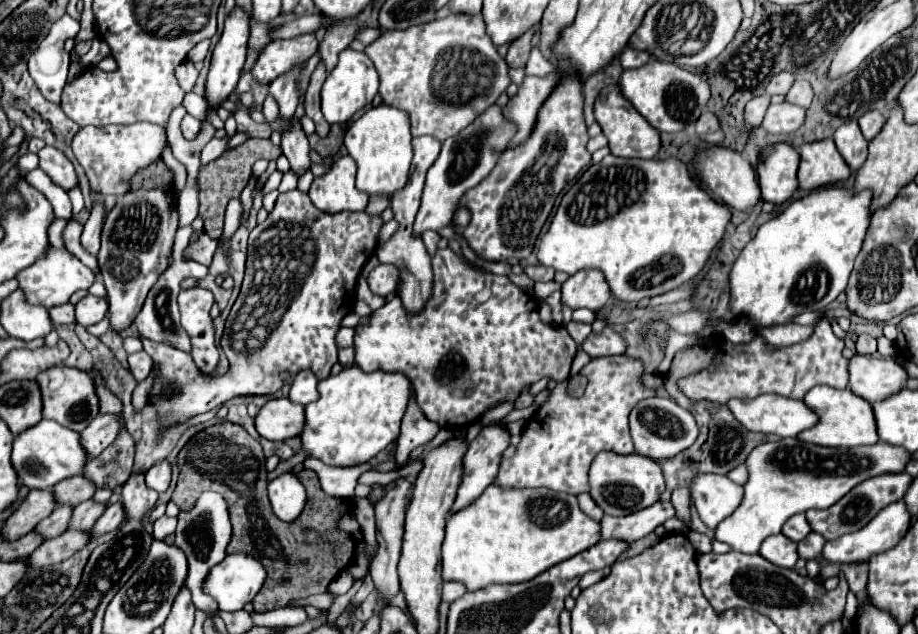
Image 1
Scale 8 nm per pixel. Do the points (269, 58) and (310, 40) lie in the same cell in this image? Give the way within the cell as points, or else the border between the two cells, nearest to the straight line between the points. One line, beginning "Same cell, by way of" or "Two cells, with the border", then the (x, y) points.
Same cell, by way of (290, 54)

